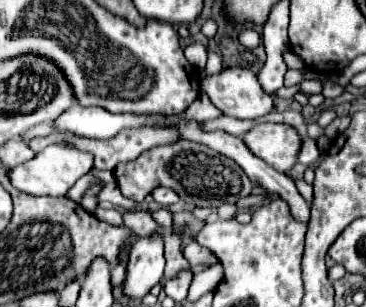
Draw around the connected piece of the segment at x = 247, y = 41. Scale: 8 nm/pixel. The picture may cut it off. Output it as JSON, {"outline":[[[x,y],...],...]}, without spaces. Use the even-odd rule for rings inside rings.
{"outline":[[[243,29],[238,35],[238,40],[248,50],[257,48],[261,40],[261,36],[254,29]]]}

